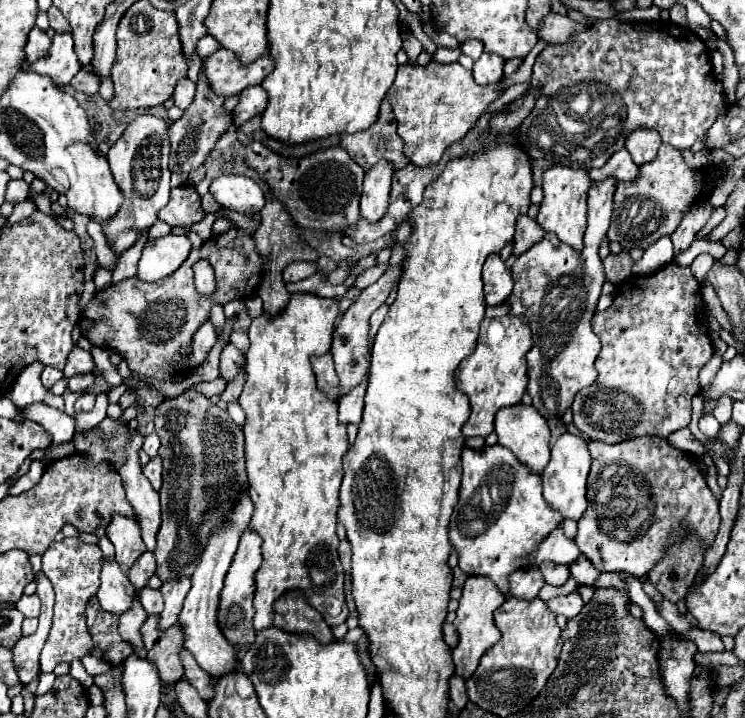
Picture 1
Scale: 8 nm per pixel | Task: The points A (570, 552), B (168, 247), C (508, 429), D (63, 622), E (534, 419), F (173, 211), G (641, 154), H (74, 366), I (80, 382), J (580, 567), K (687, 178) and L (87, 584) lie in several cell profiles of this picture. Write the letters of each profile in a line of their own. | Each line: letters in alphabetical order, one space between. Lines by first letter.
A
B
C E
D L
F
G
H
I
J
K

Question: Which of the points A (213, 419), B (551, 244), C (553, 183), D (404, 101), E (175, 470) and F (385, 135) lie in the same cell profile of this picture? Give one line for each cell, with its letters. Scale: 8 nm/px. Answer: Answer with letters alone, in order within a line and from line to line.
A E
B
C
D
F

